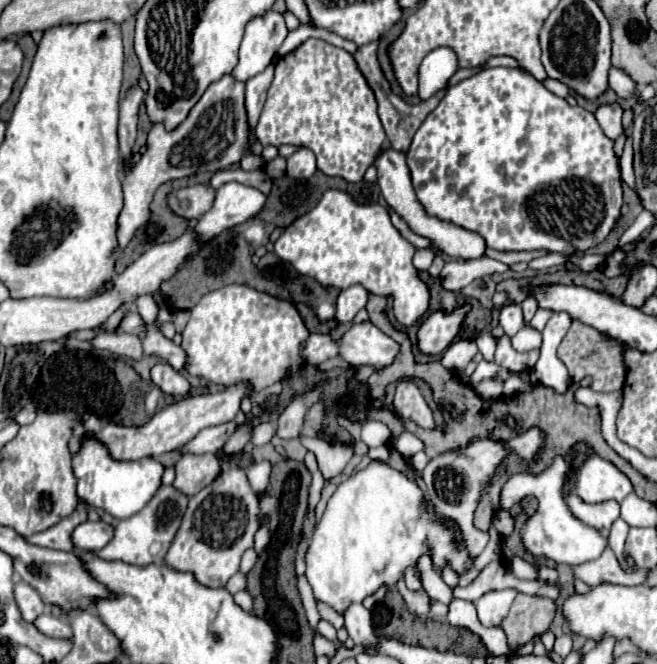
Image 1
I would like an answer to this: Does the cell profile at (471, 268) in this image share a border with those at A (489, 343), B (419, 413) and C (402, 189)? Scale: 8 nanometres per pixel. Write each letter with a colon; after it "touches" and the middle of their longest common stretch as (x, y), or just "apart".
A: apart
B: apart
C: touches (465, 259)

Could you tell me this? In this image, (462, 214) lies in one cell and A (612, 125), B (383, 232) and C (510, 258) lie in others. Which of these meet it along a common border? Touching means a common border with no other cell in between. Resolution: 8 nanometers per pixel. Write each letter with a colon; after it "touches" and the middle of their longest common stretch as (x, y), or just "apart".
A: touches (602, 129)
B: apart
C: touches (518, 250)

